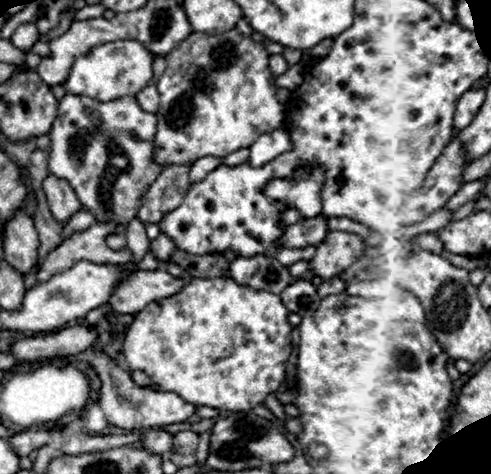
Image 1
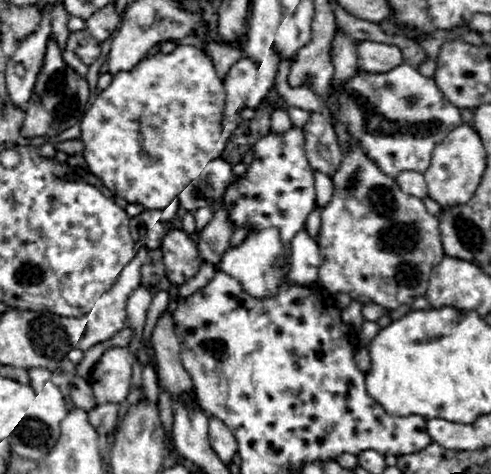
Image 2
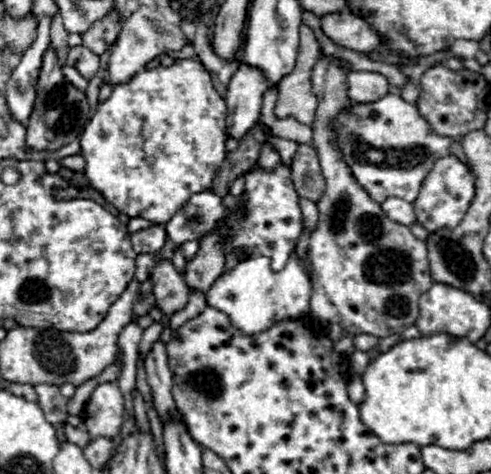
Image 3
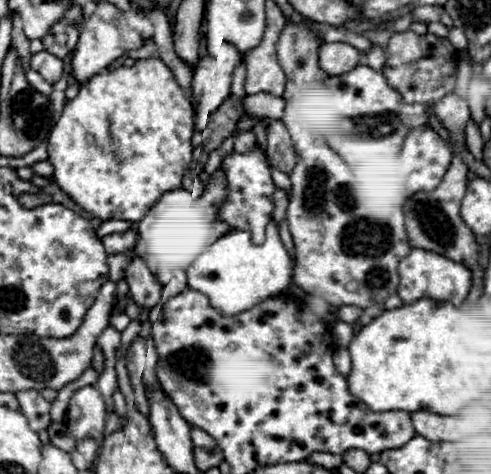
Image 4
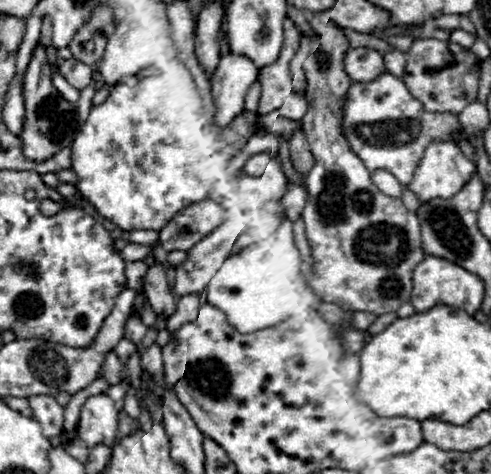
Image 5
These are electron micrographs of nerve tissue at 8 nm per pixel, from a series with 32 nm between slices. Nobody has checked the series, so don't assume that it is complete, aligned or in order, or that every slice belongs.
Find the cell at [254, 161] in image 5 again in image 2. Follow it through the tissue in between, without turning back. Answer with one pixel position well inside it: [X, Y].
[281, 123]

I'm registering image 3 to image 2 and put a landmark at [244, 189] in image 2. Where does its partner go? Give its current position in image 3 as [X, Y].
[232, 222]

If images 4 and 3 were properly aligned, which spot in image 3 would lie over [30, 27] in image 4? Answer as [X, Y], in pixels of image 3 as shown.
[70, 20]

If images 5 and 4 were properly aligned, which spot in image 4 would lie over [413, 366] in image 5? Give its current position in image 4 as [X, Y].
[402, 358]

